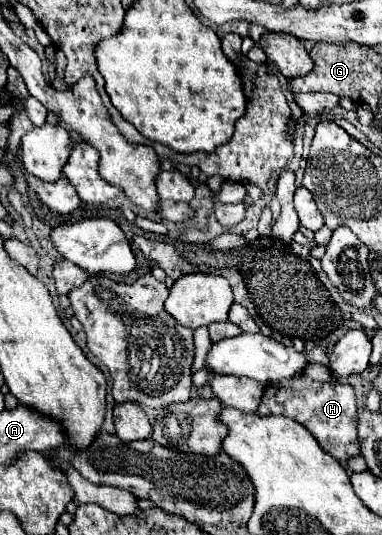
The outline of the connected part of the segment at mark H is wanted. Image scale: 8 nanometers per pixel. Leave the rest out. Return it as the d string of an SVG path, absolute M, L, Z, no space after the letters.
M306 375L272 381L264 389L264 397L258 407L258 415L284 415L304 425L320 443L320 447L332 453L338 461L348 461L360 453L358 421L356 421L356 395L346 383L318 383Z

